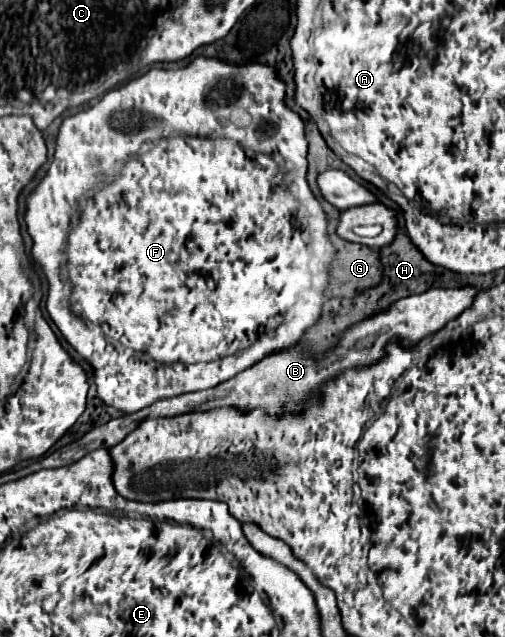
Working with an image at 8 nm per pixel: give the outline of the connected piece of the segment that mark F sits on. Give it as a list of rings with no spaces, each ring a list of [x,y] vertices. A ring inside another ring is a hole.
[[[196,56],[184,68],[176,70],[152,68],[142,76],[130,78],[128,82],[124,82],[124,86],[107,92],[98,104],[90,106],[88,110],[66,116],[60,124],[60,134],[56,138],[52,164],[46,176],[36,184],[36,188],[26,198],[24,222],[34,242],[32,258],[40,264],[48,280],[47,311],[58,330],[62,332],[64,340],[92,366],[94,370],[92,380],[96,384],[98,398],[106,406],[112,406],[116,410],[142,410],[162,398],[172,398],[178,394],[216,386],[218,382],[224,382],[226,378],[232,378],[234,374],[254,366],[272,352],[280,352],[294,346],[298,338],[302,338],[304,332],[316,324],[321,316],[325,302],[324,291],[327,287],[322,283],[330,278],[330,268],[332,262],[336,260],[336,248],[328,234],[326,212],[322,210],[322,204],[312,194],[306,180],[308,138],[306,134],[302,134],[302,130],[242,130],[242,142],[238,142],[238,138],[230,138],[230,134],[214,130],[214,126],[232,126],[230,112],[236,108],[242,108],[252,116],[250,126],[304,126],[304,120],[286,106],[286,82],[280,80],[276,68],[260,62],[248,62],[238,66],[218,56]],[[126,148],[130,150],[130,158],[120,162],[122,166],[118,178],[112,182],[104,182],[102,188],[96,190],[92,198],[86,198],[96,184],[96,176],[106,176],[116,172],[116,162],[118,162],[116,158],[122,152],[126,152]],[[274,154],[290,154],[290,158],[274,158]]]

